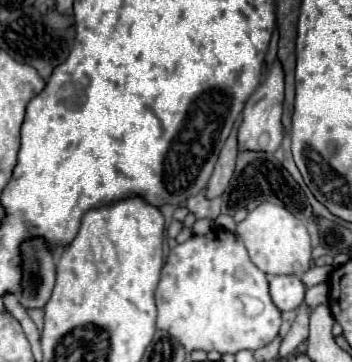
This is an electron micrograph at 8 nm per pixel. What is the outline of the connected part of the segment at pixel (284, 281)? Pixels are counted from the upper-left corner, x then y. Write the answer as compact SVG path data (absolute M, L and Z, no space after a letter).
M273 276L269 282L273 304L285 312L295 310L305 298L305 284L299 276Z

